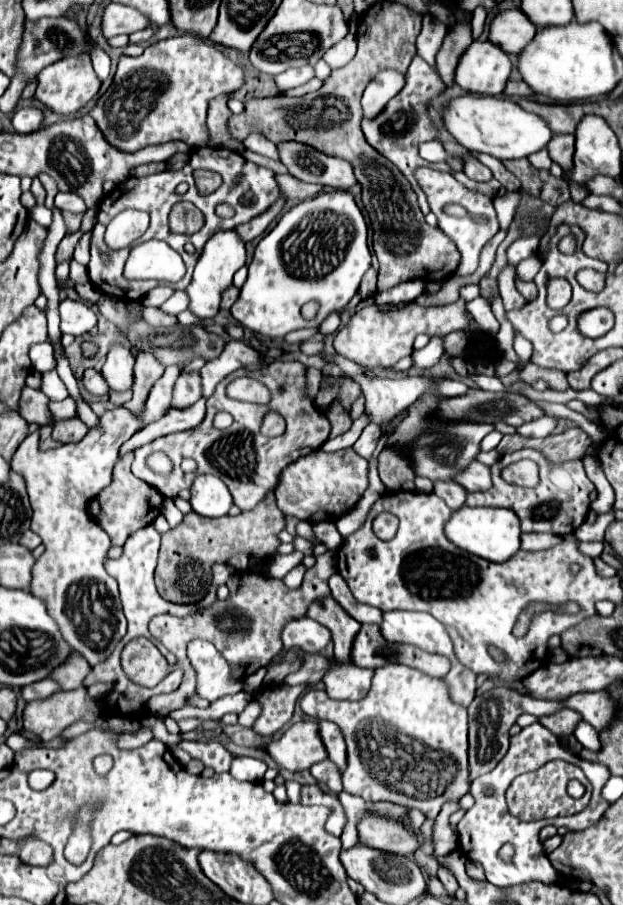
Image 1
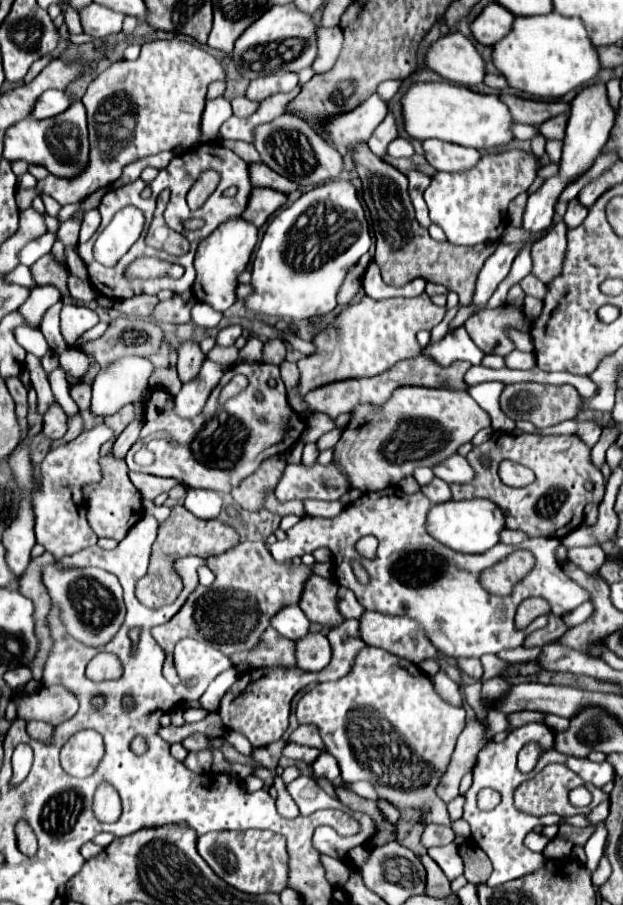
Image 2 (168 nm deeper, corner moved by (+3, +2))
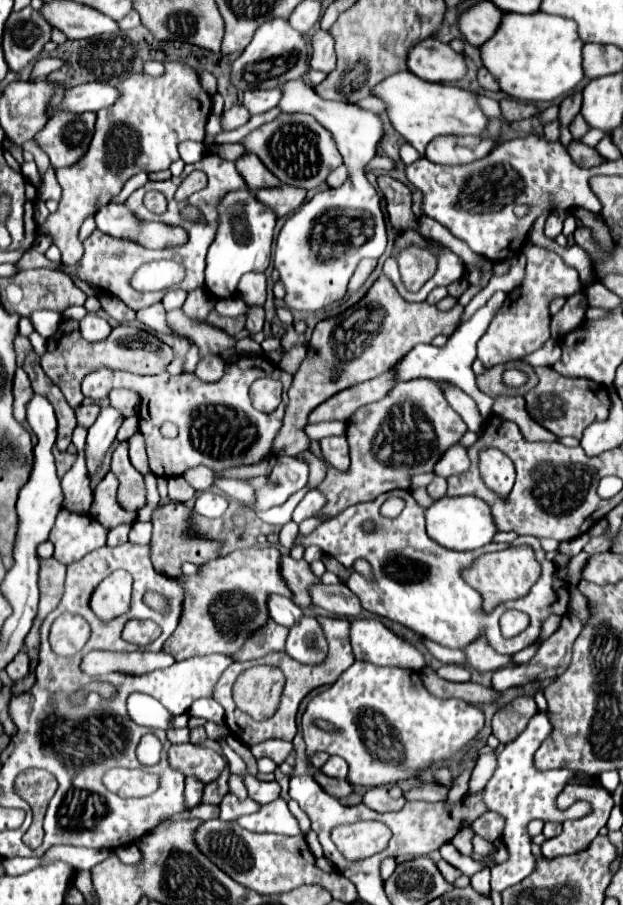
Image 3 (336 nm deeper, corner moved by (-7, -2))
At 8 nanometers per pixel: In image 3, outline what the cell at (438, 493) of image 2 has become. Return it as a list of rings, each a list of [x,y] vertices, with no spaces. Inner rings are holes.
[[[436,476],[434,482],[432,482],[426,490],[428,490],[428,494],[432,496],[432,500],[440,500],[440,498],[446,496],[446,480],[440,478],[440,476]]]

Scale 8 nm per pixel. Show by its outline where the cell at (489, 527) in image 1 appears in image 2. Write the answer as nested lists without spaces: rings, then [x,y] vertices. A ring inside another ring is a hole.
[[[448,500],[442,504],[434,504],[428,512],[426,518],[426,532],[442,542],[448,548],[454,548],[456,552],[468,552],[468,554],[478,554],[488,550],[490,546],[498,544],[500,530],[504,528],[504,518],[502,512],[498,512],[498,506],[490,500]]]

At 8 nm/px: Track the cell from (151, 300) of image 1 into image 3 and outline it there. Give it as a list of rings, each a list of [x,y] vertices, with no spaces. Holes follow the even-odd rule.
[[[170,290],[170,292],[166,292],[162,304],[164,304],[166,310],[174,310],[174,308],[180,308],[184,304],[184,300],[186,300],[184,290]]]

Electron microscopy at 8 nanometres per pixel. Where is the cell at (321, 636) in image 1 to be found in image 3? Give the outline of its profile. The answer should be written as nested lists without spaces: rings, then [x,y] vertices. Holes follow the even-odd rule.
[[[284,596],[268,598],[268,610],[270,610],[270,618],[274,622],[286,626],[286,628],[292,628],[304,616],[302,608],[296,606],[290,598],[284,598]]]

